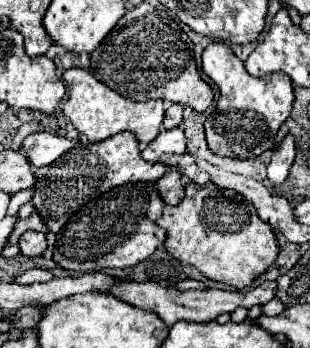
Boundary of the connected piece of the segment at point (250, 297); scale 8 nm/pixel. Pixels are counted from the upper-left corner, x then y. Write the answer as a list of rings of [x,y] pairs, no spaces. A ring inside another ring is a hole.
[[[120,280],[118,286],[114,288],[114,294],[122,300],[126,300],[128,304],[134,304],[138,308],[144,310],[152,310],[154,314],[158,314],[168,326],[172,326],[178,320],[188,320],[188,322],[210,322],[216,320],[216,316],[220,316],[222,312],[234,312],[236,308],[244,306],[244,308],[252,308],[256,304],[266,304],[276,296],[278,290],[278,282],[270,280],[264,282],[262,286],[242,294],[240,292],[228,292],[228,290],[188,290],[188,292],[176,292],[174,288],[160,288],[156,284],[148,284],[148,282],[128,282],[128,280]]]

